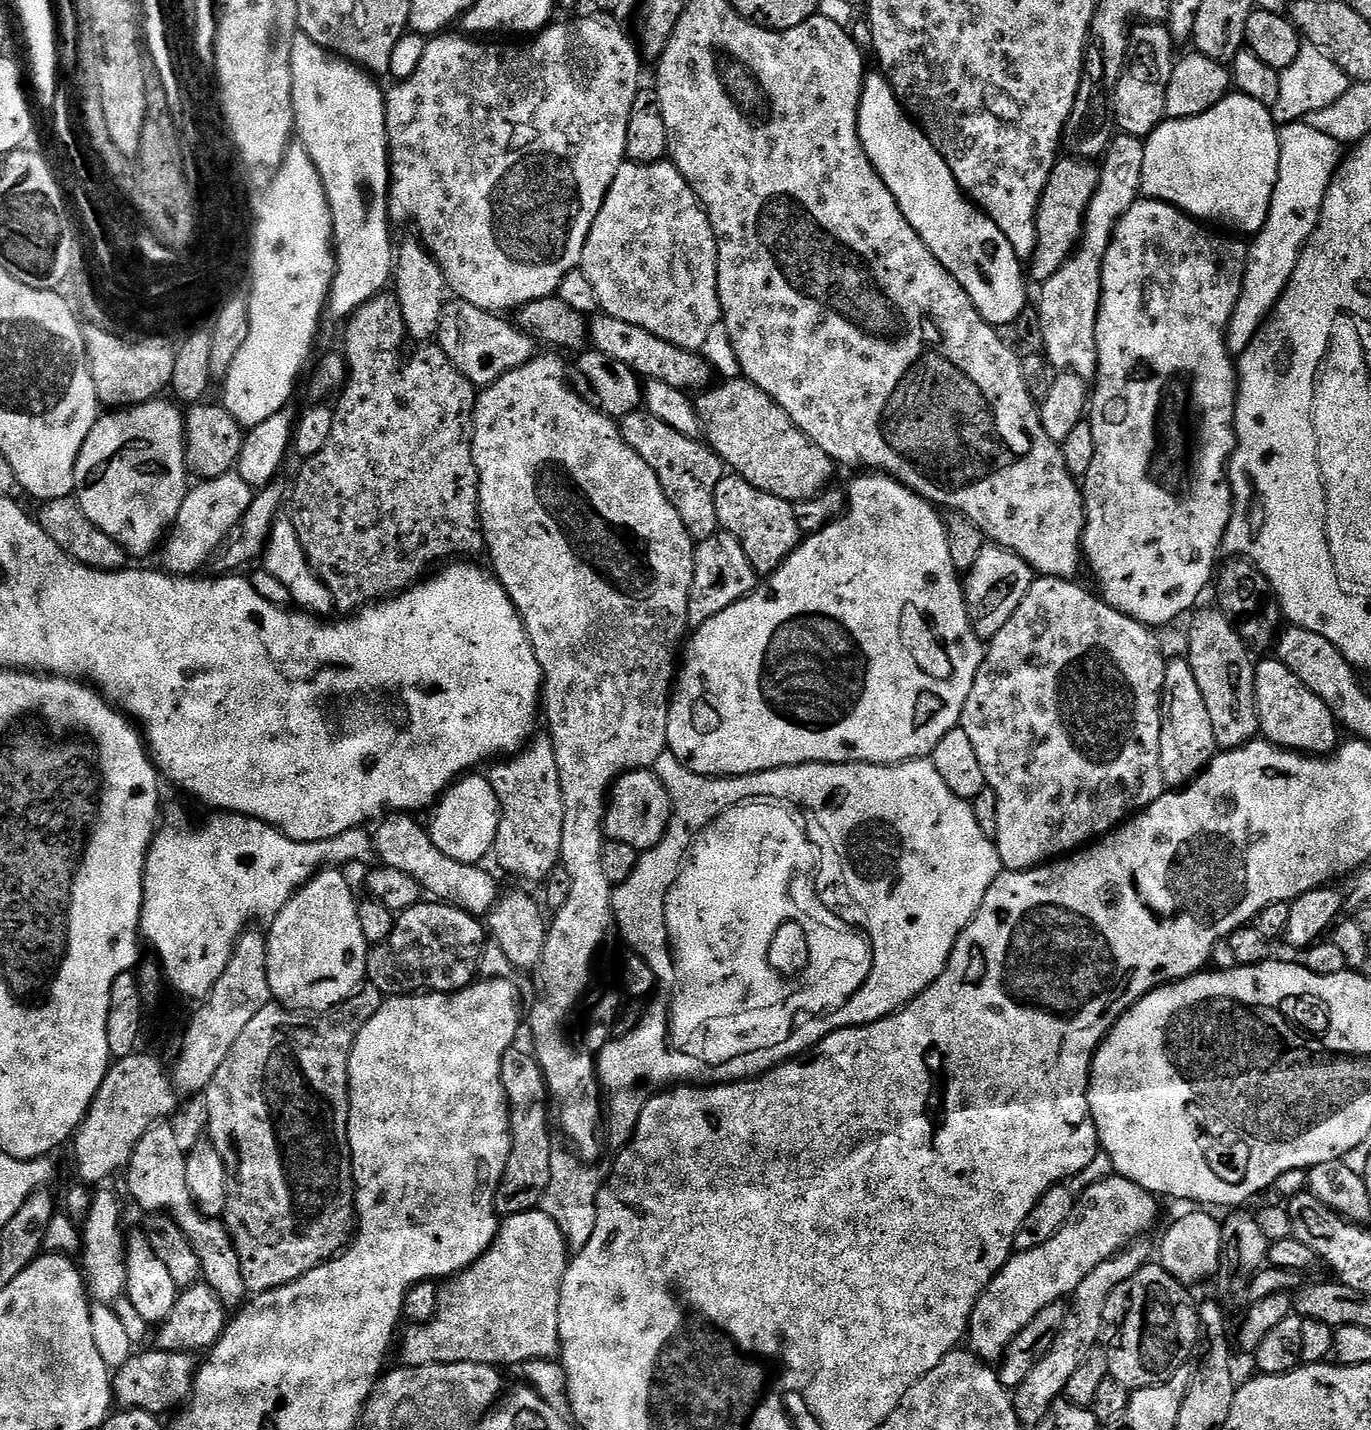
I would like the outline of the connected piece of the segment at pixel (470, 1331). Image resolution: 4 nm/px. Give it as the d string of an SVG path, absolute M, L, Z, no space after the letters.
M533 1210L503 1217L496 1229L496 1241L466 1271L439 1285L435 1318L428 1324L409 1327L409 1332L399 1337L399 1363L417 1368L458 1362L522 1366L531 1360L555 1361L560 1355L560 1291L569 1263L568 1243L550 1214Z

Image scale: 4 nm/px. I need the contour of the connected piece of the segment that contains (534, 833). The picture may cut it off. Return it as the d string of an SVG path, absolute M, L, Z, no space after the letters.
M533 739L523 750L509 755L503 762L493 763L493 768L486 772L500 803L498 834L492 847L494 857L510 875L537 882L547 880L560 864L564 817L558 758L551 739L543 739Z

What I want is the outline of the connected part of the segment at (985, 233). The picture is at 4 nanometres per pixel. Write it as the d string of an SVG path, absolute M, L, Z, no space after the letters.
M879 70L869 71L864 78L858 134L874 170L906 214L906 222L914 226L934 258L966 290L974 310L993 326L1015 325L1029 303L1024 289L1025 265L1014 254L1006 234L964 195L942 154L934 150L924 129L905 112L888 77Z

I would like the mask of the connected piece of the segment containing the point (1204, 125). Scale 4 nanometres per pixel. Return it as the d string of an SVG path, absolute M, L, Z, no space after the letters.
M1229 94L1218 106L1194 118L1165 118L1144 140L1141 193L1149 200L1161 200L1181 208L1187 216L1213 225L1225 224L1236 234L1255 234L1262 230L1270 214L1274 182L1278 182L1280 134L1269 108L1254 98Z

